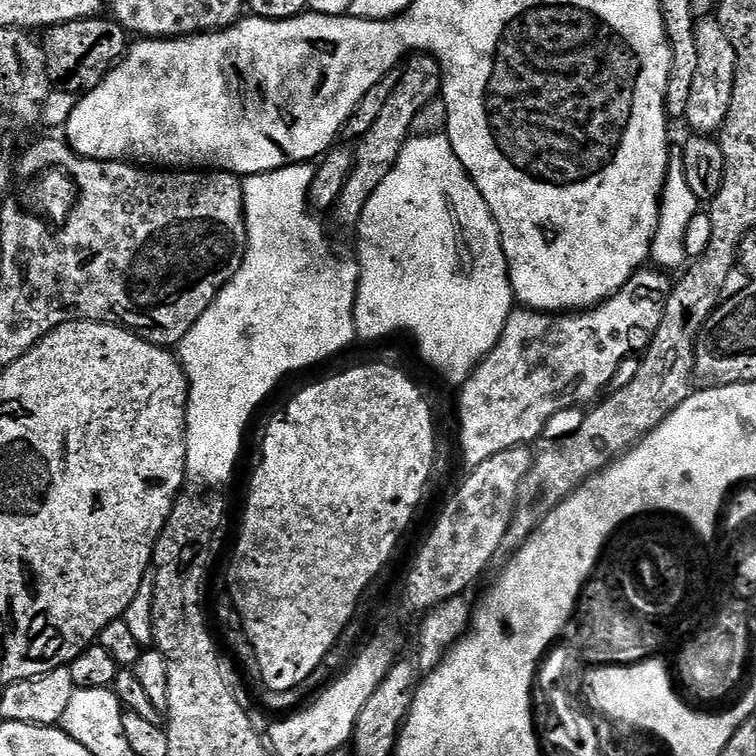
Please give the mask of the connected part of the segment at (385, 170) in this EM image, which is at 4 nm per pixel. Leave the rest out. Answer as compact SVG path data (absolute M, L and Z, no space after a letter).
M417 53L407 64L408 69L405 70L400 85L387 93L388 101L382 109L382 114L373 128L359 141L360 149L355 149L356 167L353 168L334 209L334 215L344 224L359 225L360 218L364 215L364 207L372 197L373 190L382 186L386 174L390 174L396 165L396 158L404 148L404 143L409 140L415 115L441 95L444 84L443 69L434 56L429 53Z

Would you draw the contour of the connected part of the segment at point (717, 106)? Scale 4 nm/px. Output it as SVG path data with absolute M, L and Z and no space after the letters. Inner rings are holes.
M701 17L695 25L695 42L698 48L698 70L693 76L691 92L686 96L686 120L691 131L699 135L712 136L724 126L733 102L733 87L736 85L736 55L721 26L719 19Z

